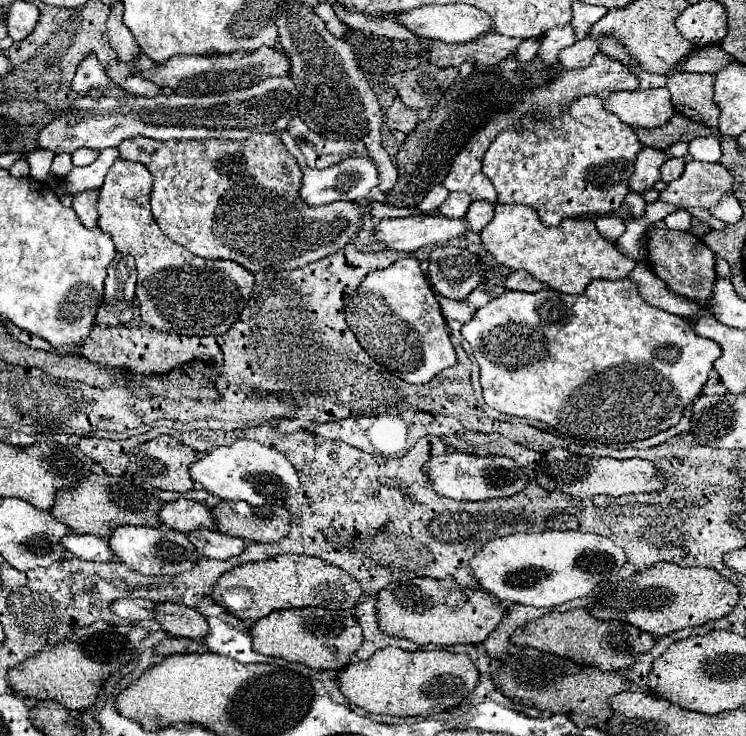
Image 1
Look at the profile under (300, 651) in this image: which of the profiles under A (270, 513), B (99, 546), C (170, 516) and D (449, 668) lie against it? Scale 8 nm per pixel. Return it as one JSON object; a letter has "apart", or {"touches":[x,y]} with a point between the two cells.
{"A":"apart","B":"apart","C":"apart","D":{"touches":[345,665]}}

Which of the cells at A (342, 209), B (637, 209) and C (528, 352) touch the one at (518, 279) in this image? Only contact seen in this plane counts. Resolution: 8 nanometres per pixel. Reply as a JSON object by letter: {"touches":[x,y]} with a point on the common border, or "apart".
{"A":"apart","B":"apart","C":{"touches":[525,291]}}

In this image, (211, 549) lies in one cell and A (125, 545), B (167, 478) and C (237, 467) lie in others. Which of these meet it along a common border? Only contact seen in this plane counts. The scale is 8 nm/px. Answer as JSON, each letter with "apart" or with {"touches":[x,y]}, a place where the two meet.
{"A":{"touches":[192,544]},"B":"apart","C":"apart"}

